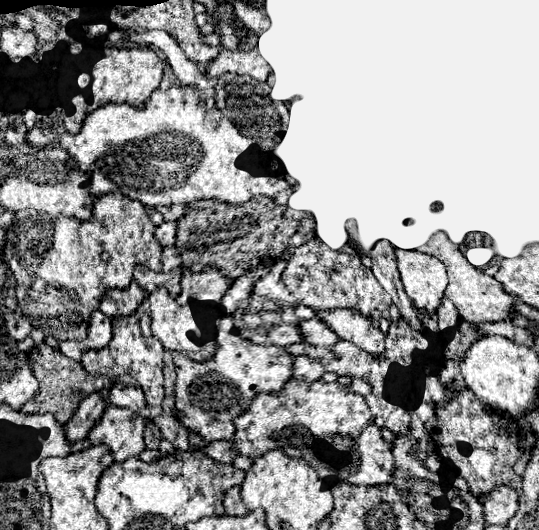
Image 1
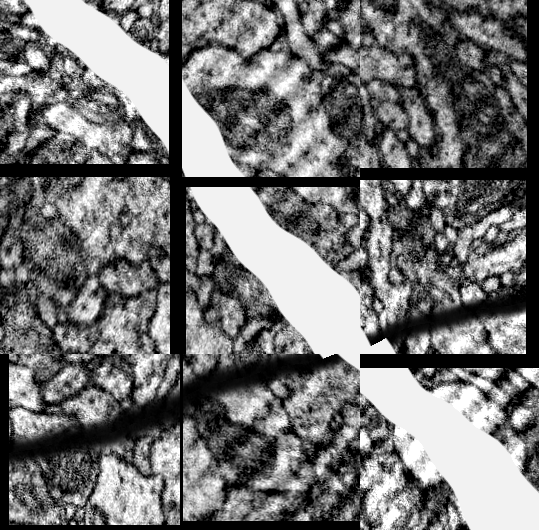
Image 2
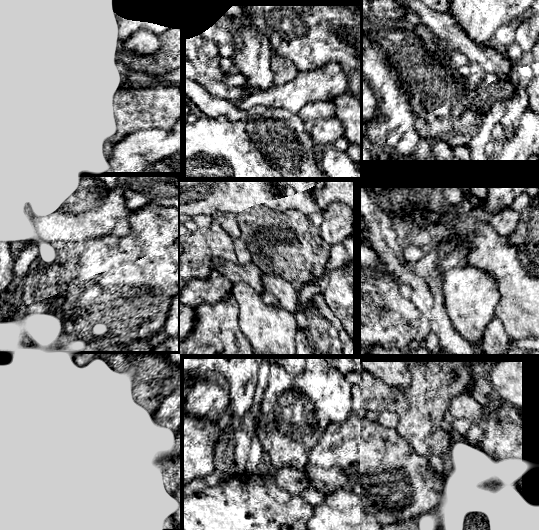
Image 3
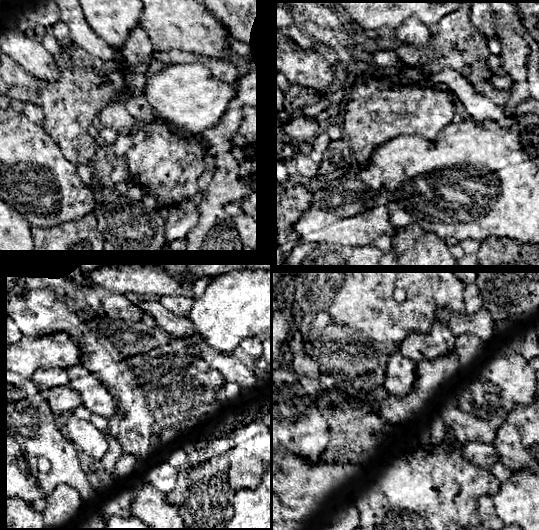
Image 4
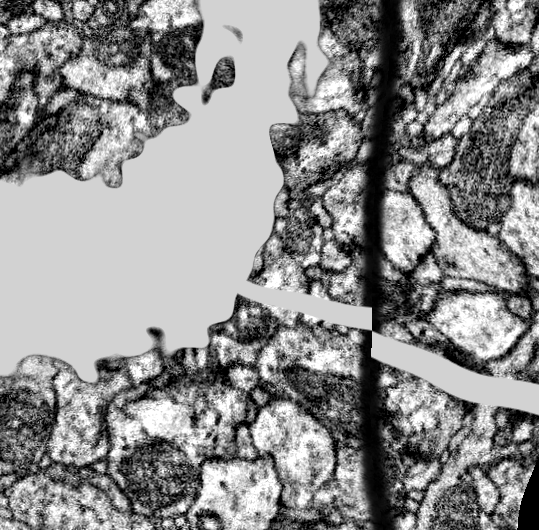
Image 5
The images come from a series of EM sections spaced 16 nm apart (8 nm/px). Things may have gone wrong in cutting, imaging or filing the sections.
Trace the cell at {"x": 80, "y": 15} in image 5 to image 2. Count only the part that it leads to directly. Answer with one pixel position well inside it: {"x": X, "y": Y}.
{"x": 71, "y": 68}

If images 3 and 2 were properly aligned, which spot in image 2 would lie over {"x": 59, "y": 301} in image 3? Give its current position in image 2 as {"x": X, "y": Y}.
{"x": 26, "y": 198}

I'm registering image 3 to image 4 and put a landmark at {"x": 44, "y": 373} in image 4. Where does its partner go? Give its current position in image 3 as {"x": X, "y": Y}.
{"x": 313, "y": 107}

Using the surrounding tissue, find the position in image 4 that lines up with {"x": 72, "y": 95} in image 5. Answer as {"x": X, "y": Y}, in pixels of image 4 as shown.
{"x": 313, "y": 246}

